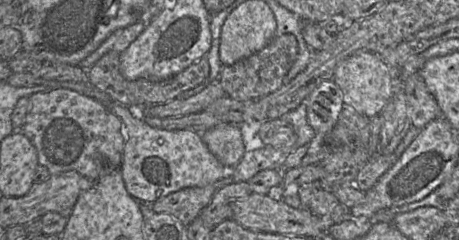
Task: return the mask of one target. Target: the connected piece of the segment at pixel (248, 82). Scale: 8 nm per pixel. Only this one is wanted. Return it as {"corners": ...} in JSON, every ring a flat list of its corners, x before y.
{"corners":[[293,34,275,35,273,40,259,52,232,65,224,65,219,81,227,96,239,101,255,100,280,89,284,77,294,64,298,53,298,41]]}

